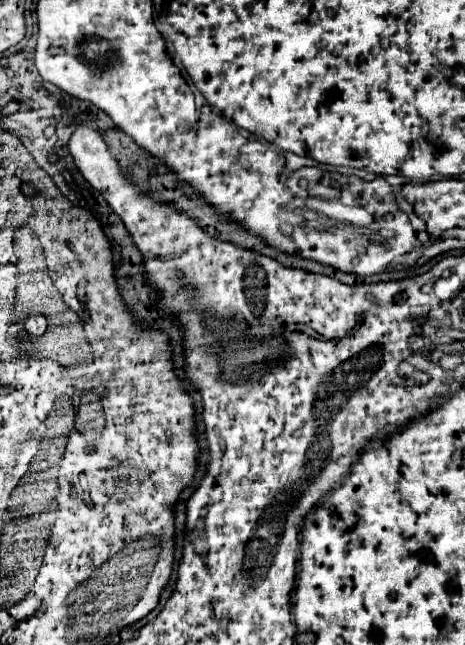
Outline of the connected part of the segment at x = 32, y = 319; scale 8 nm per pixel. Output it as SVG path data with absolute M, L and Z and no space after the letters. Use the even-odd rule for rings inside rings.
M44 315L30 316L24 321L24 330L27 333L32 333L32 335L42 335L44 333L43 327L43 318L46 318Z

